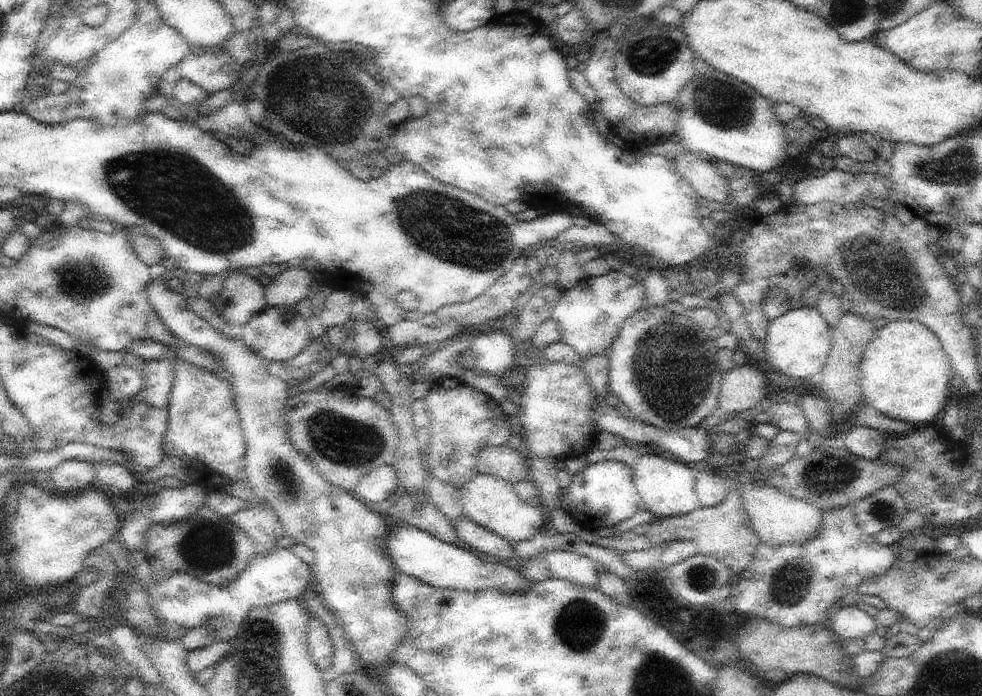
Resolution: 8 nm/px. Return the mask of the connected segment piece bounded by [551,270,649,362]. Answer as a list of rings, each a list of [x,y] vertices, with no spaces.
[[[609,270],[605,276],[581,278],[573,288],[563,290],[557,306],[551,312],[551,318],[557,320],[559,328],[563,330],[561,340],[571,346],[583,362],[587,362],[591,356],[609,352],[629,316],[649,306],[649,300],[645,300],[643,292],[645,288],[631,276],[631,272]]]

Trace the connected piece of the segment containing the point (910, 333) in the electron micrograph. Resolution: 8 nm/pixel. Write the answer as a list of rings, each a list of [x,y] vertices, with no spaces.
[[[907,318],[887,322],[875,332],[863,350],[859,382],[865,406],[921,428],[941,418],[941,414],[949,408],[947,402],[953,390],[949,386],[951,376],[953,366],[939,338],[921,322],[911,322]]]

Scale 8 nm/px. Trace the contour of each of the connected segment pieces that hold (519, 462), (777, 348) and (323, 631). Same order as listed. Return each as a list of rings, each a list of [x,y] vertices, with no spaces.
[[[487,446],[479,452],[477,474],[497,476],[515,486],[529,478],[529,458],[523,450],[513,450],[509,446]]]
[[[791,308],[787,314],[771,320],[765,342],[765,352],[773,368],[793,380],[817,380],[831,354],[833,330],[827,326],[817,308]]]
[[[309,618],[309,636],[307,636],[307,650],[309,656],[313,658],[315,666],[321,672],[327,672],[333,666],[333,642],[329,638],[329,630],[327,626],[319,620],[319,618]]]

